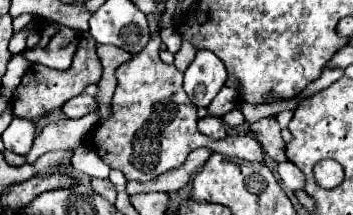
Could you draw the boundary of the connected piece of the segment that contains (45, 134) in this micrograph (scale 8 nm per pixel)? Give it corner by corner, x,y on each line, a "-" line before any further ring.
99,112
89,114
85,118
77,118
77,120
61,118
61,120
53,122
53,124
47,124
39,132
39,136
35,138
35,144
33,144
31,152
25,158
27,164
33,164
33,160
37,160
39,156
43,156
49,150
59,150
59,148
75,150
77,146
83,144
85,134
93,126
93,122
97,122
97,118
99,118

